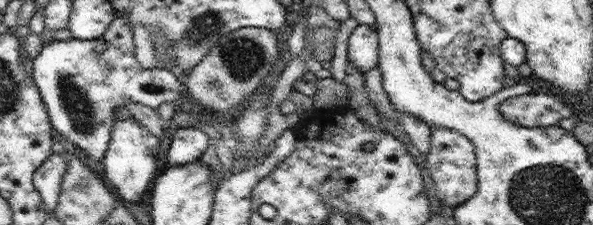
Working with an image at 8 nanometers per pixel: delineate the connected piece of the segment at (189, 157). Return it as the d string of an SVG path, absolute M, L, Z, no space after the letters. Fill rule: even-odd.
M179 127L171 141L168 152L168 163L171 166L189 164L201 158L210 143L210 137L201 129Z

